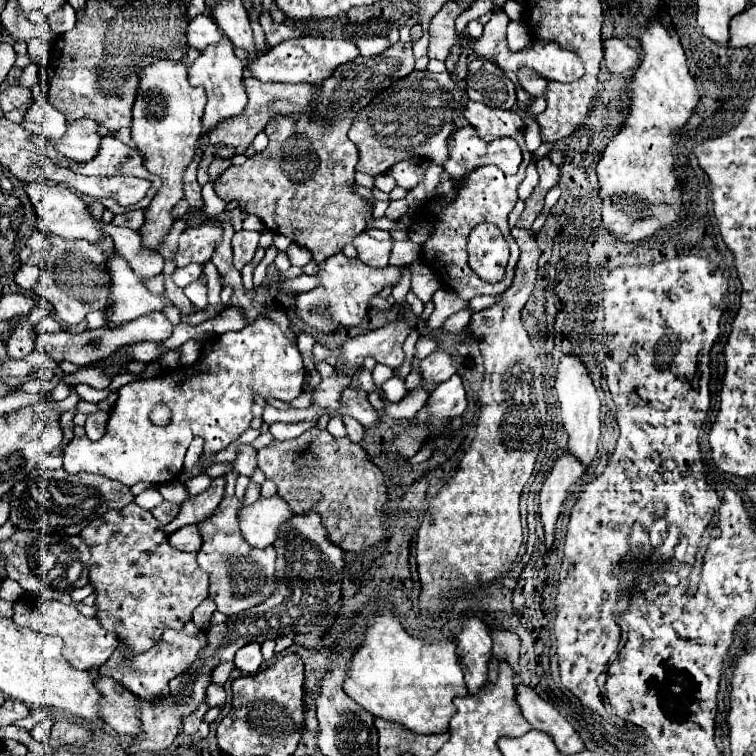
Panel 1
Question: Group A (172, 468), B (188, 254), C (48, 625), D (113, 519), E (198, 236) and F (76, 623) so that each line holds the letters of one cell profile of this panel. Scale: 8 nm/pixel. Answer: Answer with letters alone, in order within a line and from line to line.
A
B E
C F
D

